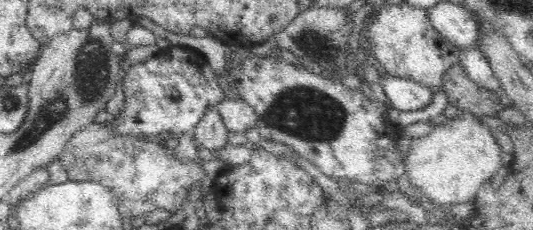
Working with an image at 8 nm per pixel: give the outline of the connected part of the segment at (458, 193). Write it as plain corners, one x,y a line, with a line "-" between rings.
464,113
443,119
429,134
413,138
407,159
403,159
403,178
441,208
473,201
484,183
504,166
501,146
493,137
492,128
477,118
473,113

